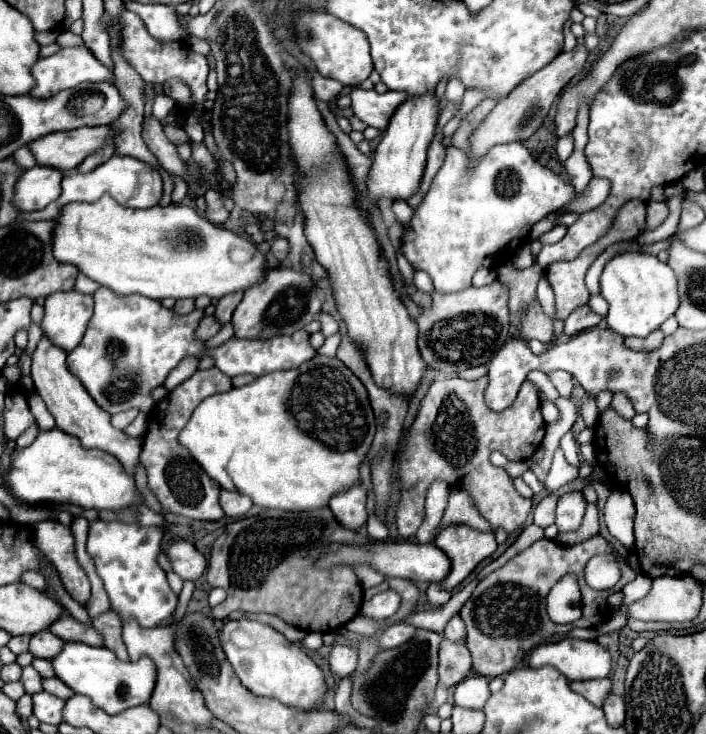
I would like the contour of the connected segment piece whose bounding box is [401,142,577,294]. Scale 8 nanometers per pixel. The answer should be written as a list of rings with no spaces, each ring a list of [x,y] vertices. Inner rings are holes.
[[[521,142],[493,146],[487,156],[481,158],[479,164],[471,170],[467,166],[465,152],[455,146],[449,146],[445,162],[435,174],[429,192],[425,194],[423,202],[415,208],[413,218],[403,224],[401,254],[409,260],[415,270],[423,270],[431,276],[437,292],[461,292],[471,286],[471,278],[481,266],[499,266],[501,262],[511,258],[517,248],[529,238],[531,228],[541,218],[545,218],[549,212],[557,212],[569,206],[575,198],[577,192],[571,182],[563,180],[559,174],[539,164]]]

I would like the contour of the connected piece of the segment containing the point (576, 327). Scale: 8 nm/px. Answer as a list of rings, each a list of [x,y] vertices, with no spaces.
[[[579,306],[577,310],[571,312],[571,316],[565,320],[565,334],[567,336],[575,336],[577,332],[583,332],[587,328],[593,328],[601,322],[601,316],[597,316],[595,312],[591,312],[589,306]]]

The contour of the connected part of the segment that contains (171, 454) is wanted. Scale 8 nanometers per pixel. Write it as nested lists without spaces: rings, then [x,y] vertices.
[[[219,368],[197,370],[191,378],[187,378],[183,384],[173,388],[163,400],[159,400],[147,414],[147,434],[141,448],[141,464],[147,470],[149,488],[153,490],[161,506],[171,514],[185,516],[191,520],[219,520],[225,516],[219,506],[221,486],[211,480],[191,456],[191,452],[183,448],[183,444],[179,442],[179,432],[185,428],[201,400],[211,394],[227,392],[229,388],[233,388],[231,378],[219,372]]]

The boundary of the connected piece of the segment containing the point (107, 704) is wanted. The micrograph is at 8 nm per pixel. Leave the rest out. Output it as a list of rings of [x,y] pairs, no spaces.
[[[65,642],[65,648],[53,660],[53,668],[57,678],[75,694],[89,696],[93,704],[107,714],[119,714],[127,708],[147,704],[157,680],[157,666],[147,656],[141,656],[137,662],[123,662],[109,648],[89,646],[83,642]]]

